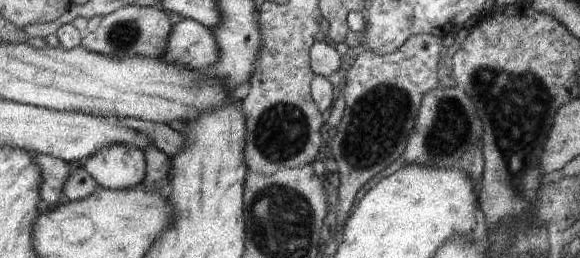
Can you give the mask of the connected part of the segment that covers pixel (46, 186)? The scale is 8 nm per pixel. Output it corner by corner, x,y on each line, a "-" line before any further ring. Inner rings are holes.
42,153
35,155
34,158
36,158
36,164
40,168
40,176
42,176
43,197
50,205
64,202
65,197
62,190
64,190
64,184
68,180
68,176
70,176
68,163
58,157

